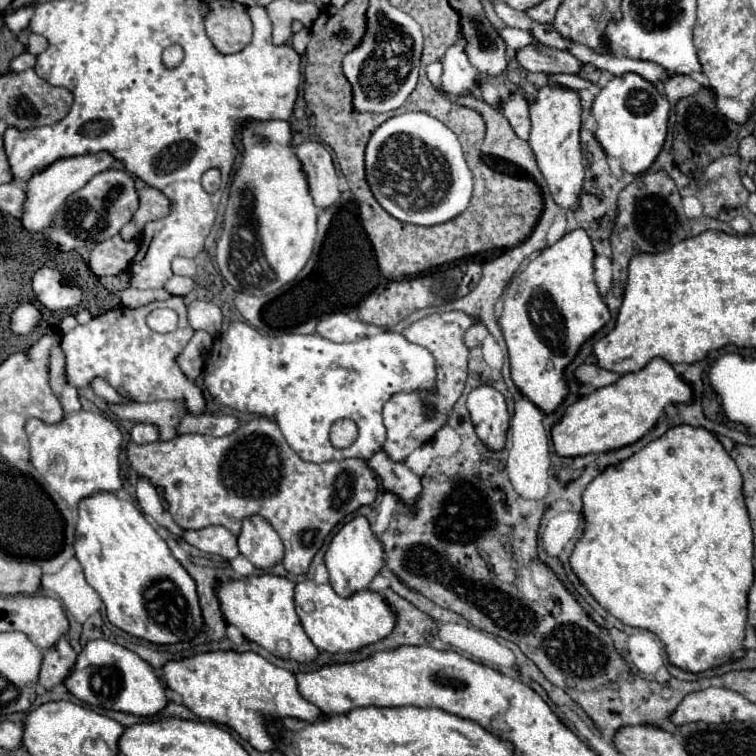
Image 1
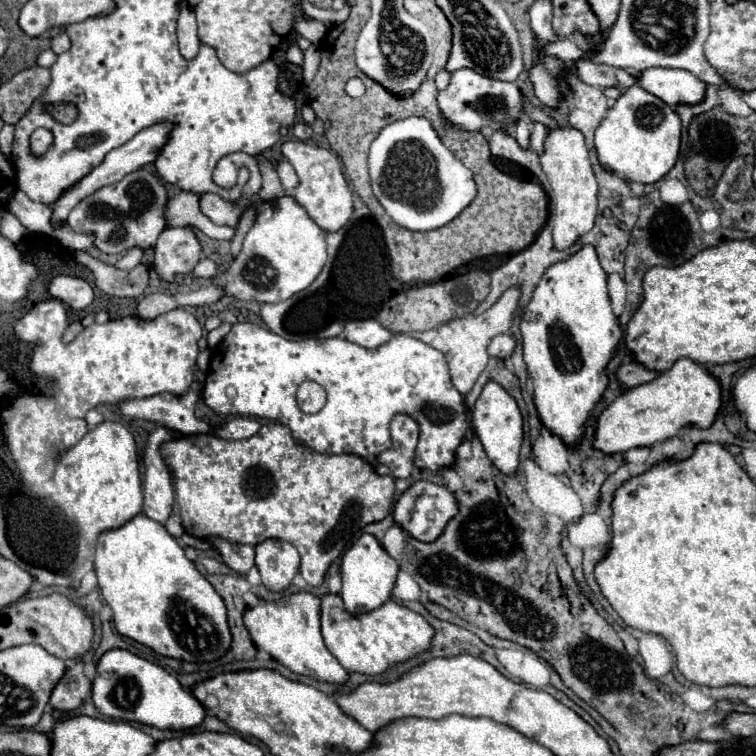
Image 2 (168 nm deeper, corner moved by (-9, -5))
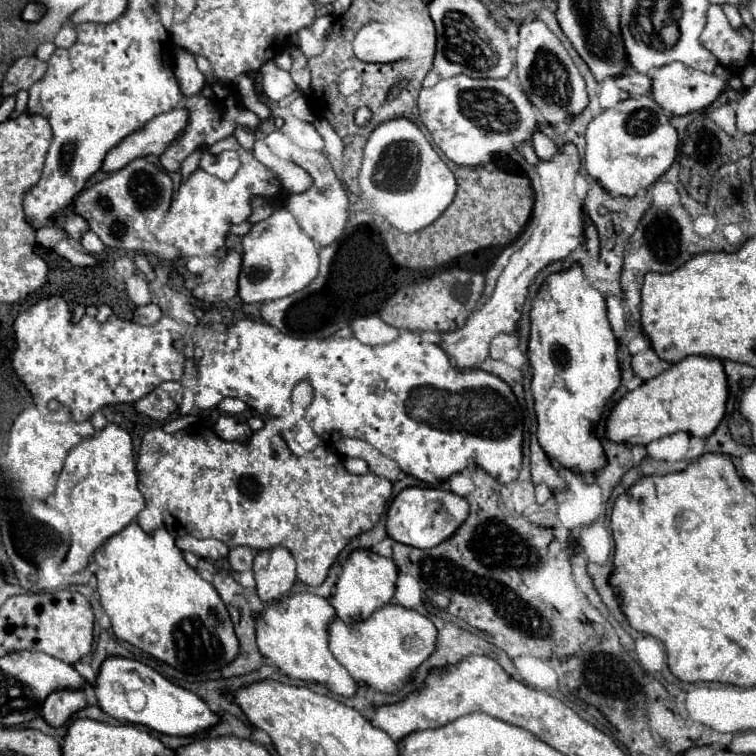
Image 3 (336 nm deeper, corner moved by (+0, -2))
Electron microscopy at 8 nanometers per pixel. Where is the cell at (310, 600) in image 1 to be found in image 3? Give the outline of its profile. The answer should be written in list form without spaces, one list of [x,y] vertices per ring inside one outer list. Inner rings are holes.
[[[385,605],[383,609],[375,611],[367,621],[359,623],[343,623],[341,619],[333,619],[329,627],[329,649],[335,655],[335,659],[351,673],[351,677],[357,683],[365,683],[367,687],[373,687],[381,693],[395,693],[405,687],[405,683],[415,675],[417,667],[433,655],[437,645],[437,627],[427,619],[425,615],[417,613],[415,609],[405,609],[401,605]]]

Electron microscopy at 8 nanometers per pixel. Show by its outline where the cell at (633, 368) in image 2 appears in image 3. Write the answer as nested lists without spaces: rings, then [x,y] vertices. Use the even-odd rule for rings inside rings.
[[[649,349],[649,351],[645,351],[645,353],[633,355],[631,365],[633,365],[635,375],[639,375],[643,381],[657,377],[659,373],[663,373],[663,371],[667,371],[667,369],[671,367],[667,361],[659,359],[653,349]]]

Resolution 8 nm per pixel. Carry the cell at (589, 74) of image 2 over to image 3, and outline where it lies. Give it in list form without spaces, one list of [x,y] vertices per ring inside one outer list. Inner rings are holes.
[[[629,71],[621,77],[615,79],[617,87],[627,91],[631,97],[641,97],[641,95],[651,95],[651,77],[649,75],[641,75],[635,71]]]

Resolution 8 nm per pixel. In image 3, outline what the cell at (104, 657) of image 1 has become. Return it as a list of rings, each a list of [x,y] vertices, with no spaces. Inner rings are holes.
[[[123,657],[105,659],[97,675],[95,693],[97,693],[101,709],[107,715],[115,717],[121,723],[145,725],[165,735],[187,737],[187,735],[205,731],[209,727],[215,727],[219,723],[219,715],[211,711],[209,705],[201,697],[197,697],[195,693],[179,685],[173,685],[155,669],[135,659],[123,659]]]

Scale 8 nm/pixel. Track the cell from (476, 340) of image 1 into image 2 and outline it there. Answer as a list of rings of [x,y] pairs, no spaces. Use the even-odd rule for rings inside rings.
[[[498,334],[498,336],[494,336],[490,340],[488,354],[494,356],[494,358],[506,358],[506,356],[512,354],[514,346],[516,346],[516,342],[514,342],[514,338],[510,334]]]

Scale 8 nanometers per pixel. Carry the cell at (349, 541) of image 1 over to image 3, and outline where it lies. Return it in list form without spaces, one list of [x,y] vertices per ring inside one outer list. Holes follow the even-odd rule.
[[[359,549],[359,551],[351,553],[351,557],[347,559],[347,563],[343,567],[343,573],[339,575],[337,593],[333,597],[333,607],[337,609],[337,617],[345,623],[365,621],[367,617],[371,617],[377,609],[391,603],[391,599],[395,595],[397,575],[399,575],[399,571],[397,571],[393,559],[381,557],[369,549]]]

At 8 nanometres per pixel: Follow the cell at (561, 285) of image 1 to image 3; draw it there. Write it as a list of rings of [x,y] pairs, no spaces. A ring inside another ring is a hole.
[[[573,265],[571,269],[567,271],[561,271],[561,273],[553,273],[547,277],[547,281],[543,283],[543,287],[539,289],[535,301],[533,301],[533,307],[531,307],[531,335],[529,335],[529,351],[527,351],[527,357],[529,357],[529,363],[533,367],[533,381],[531,381],[531,391],[533,391],[533,397],[535,397],[535,413],[537,413],[537,437],[539,437],[539,443],[543,447],[543,451],[547,453],[549,459],[555,459],[561,467],[577,473],[577,475],[593,475],[597,471],[601,471],[605,465],[607,465],[607,457],[605,457],[605,451],[603,451],[603,445],[599,441],[599,437],[593,437],[593,427],[599,423],[601,415],[603,415],[603,409],[607,405],[607,401],[611,399],[611,395],[617,391],[619,383],[621,383],[621,371],[619,371],[619,361],[617,361],[617,339],[611,331],[611,325],[609,325],[609,319],[607,319],[607,307],[605,307],[605,299],[603,295],[593,289],[589,285],[589,281],[585,279],[583,271],[579,265]]]

